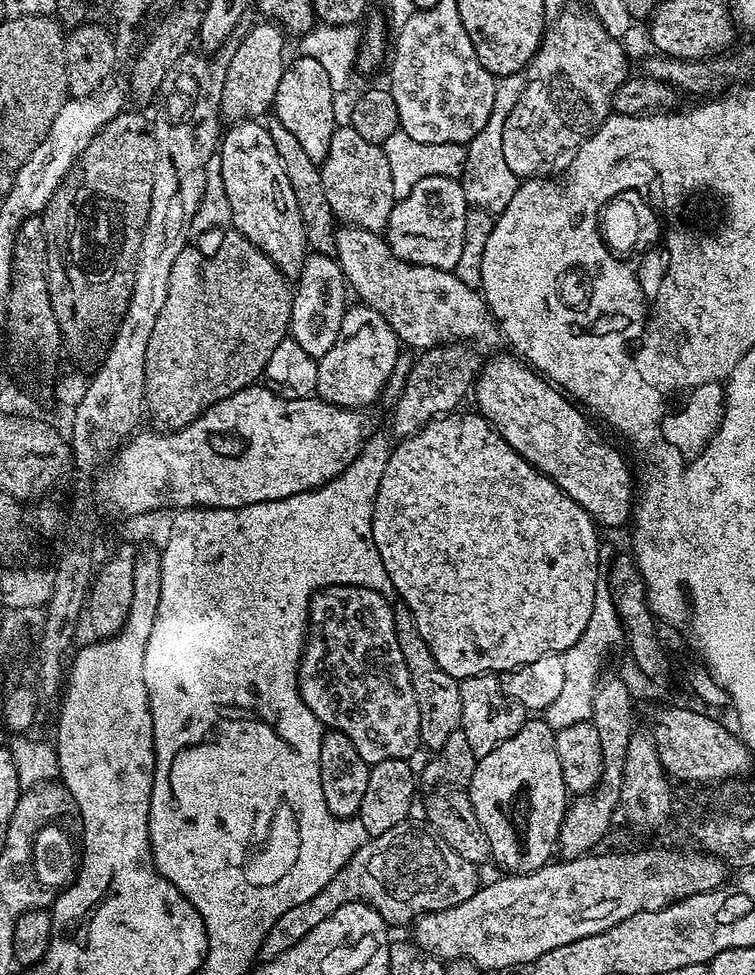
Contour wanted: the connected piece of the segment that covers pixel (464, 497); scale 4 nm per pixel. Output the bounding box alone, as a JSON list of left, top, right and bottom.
[372,410,602,681]

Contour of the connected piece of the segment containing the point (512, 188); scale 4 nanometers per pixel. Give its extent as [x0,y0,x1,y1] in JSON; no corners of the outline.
[460,73,526,214]

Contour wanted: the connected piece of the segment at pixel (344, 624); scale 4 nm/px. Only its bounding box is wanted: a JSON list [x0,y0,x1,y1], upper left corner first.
[300,584,421,766]

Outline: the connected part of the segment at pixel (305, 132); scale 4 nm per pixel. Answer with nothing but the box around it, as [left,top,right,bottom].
[274,55,338,162]

